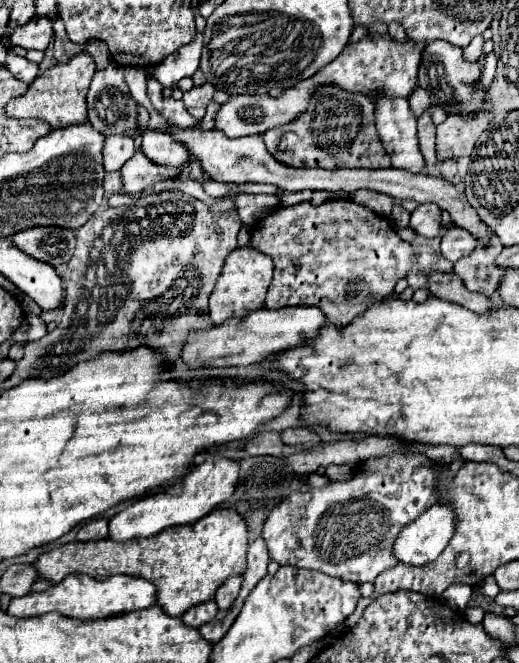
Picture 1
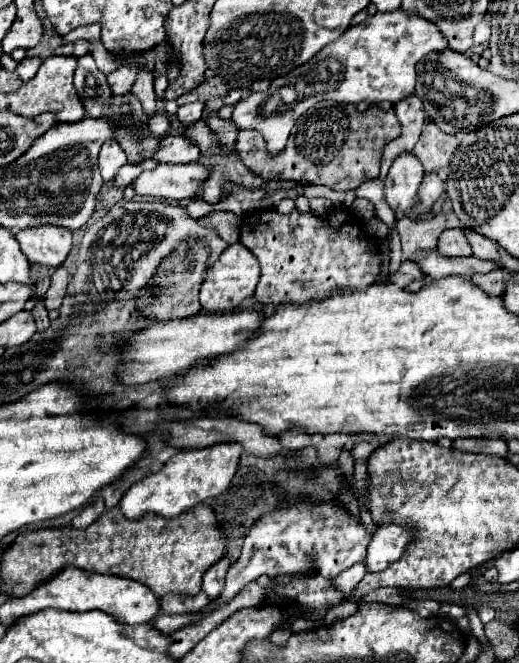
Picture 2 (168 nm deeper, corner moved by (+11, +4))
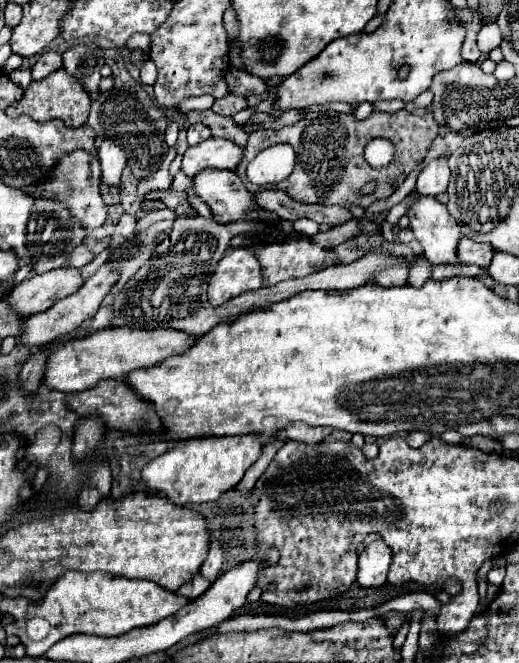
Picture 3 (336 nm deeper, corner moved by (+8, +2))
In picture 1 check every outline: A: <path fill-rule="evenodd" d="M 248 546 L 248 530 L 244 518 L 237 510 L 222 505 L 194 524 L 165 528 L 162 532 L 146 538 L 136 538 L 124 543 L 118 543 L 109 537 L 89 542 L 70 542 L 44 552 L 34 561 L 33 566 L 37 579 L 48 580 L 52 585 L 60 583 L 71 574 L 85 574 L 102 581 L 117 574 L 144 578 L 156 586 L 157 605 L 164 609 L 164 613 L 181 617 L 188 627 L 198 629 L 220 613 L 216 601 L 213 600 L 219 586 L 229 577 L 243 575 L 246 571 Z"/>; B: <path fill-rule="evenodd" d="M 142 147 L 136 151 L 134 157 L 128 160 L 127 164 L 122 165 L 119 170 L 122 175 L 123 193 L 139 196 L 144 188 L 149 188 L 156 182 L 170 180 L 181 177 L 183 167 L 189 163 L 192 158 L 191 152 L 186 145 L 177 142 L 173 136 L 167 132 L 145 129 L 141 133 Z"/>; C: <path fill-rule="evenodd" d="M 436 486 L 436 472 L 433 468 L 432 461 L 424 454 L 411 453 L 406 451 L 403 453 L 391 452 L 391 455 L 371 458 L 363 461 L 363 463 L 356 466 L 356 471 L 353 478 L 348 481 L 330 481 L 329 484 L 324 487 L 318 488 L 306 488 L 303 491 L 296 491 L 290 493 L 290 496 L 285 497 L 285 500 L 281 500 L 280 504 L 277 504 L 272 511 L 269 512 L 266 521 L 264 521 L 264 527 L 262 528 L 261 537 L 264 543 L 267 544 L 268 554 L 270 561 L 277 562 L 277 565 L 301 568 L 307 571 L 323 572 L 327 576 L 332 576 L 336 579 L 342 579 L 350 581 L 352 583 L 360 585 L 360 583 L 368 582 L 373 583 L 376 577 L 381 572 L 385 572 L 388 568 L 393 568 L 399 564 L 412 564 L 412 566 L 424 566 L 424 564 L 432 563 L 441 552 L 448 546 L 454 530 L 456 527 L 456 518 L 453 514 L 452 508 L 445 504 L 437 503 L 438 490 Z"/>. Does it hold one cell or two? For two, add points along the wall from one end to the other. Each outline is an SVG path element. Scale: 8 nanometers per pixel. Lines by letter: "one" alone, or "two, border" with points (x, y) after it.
A: two, border (212, 600), (192, 605), (180, 616)
B: two, border (141, 150), (156, 163), (179, 166), (181, 168)
C: two, border (437, 503), (431, 505), (408, 523), (395, 537), (391, 553), (399, 561)

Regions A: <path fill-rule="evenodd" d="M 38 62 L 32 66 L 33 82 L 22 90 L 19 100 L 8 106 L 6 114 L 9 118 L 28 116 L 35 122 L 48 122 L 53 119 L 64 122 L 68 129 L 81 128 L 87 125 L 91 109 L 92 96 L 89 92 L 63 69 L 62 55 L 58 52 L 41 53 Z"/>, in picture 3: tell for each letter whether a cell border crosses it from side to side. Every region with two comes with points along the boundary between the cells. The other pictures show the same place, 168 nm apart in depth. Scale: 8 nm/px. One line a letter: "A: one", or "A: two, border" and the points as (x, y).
A: two, border (62, 69), (56, 69), (46, 77), (33, 80)

